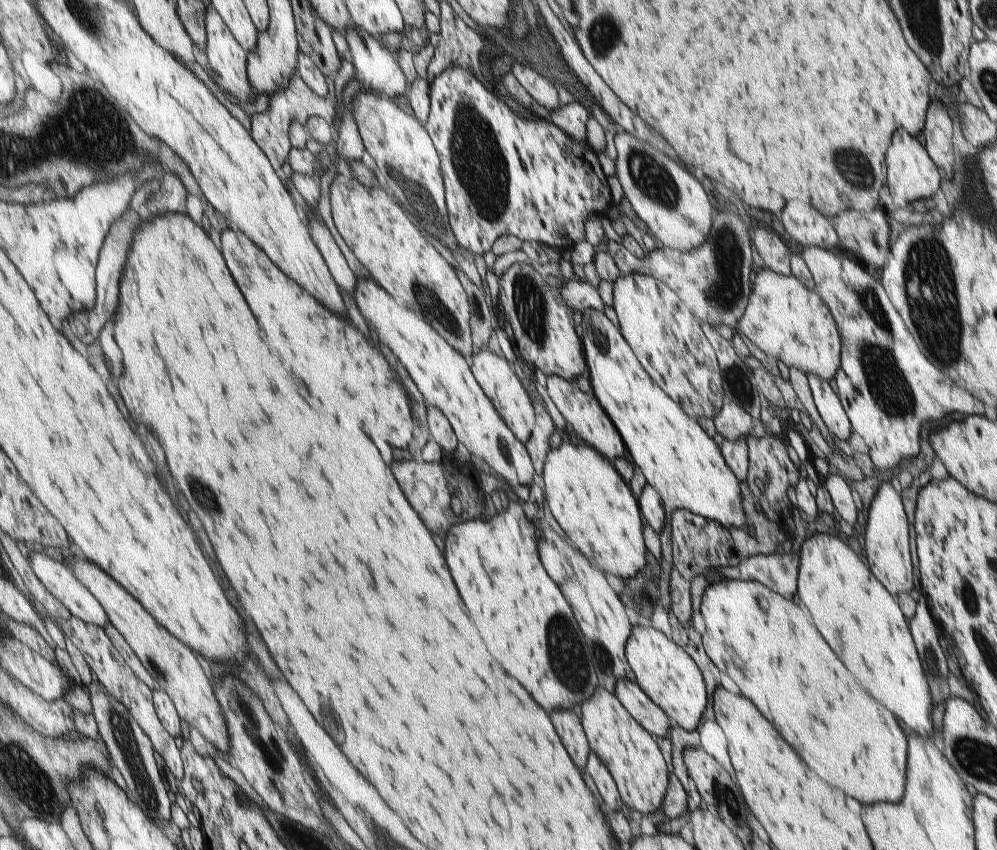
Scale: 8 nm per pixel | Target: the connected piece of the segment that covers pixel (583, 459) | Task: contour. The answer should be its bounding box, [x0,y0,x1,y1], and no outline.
[542,442,645,579]

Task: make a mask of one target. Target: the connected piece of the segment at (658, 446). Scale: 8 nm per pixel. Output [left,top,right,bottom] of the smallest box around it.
[579,309,749,614]

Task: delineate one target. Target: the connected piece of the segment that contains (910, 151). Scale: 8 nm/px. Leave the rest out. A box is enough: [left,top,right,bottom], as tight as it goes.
[886,133,940,209]

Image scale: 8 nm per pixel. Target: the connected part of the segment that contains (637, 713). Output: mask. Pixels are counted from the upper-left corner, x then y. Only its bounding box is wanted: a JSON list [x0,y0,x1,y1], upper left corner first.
[614,679,671,738]

